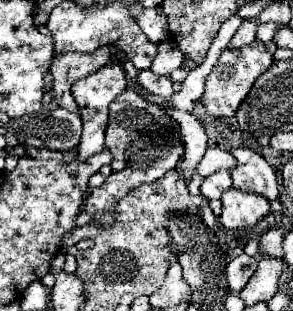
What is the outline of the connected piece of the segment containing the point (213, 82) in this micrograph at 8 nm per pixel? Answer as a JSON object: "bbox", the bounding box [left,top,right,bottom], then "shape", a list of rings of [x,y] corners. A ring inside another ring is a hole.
{"bbox":[201,40,273,116],"shape":[[[253,40],[249,46],[243,46],[237,50],[223,50],[223,54],[219,56],[215,68],[211,70],[211,74],[207,76],[207,82],[205,82],[205,94],[203,94],[201,102],[207,108],[207,112],[211,116],[235,116],[239,104],[249,94],[253,82],[271,64],[273,64],[273,56],[267,52],[265,44],[257,42],[257,40]]]}

